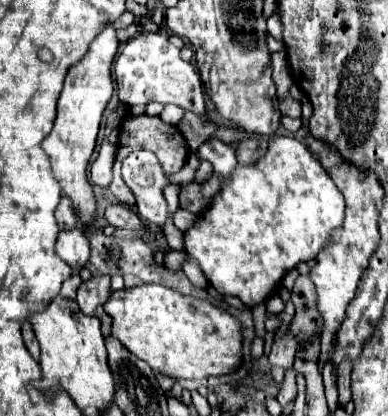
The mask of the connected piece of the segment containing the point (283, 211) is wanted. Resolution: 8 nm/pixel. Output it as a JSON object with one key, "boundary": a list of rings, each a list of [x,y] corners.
{"boundary":[[[296,137],[270,139],[268,151],[252,165],[236,165],[232,183],[222,187],[212,199],[212,207],[198,215],[194,227],[184,233],[184,251],[198,261],[210,285],[222,295],[234,295],[244,305],[256,307],[270,299],[284,275],[302,261],[316,259],[320,249],[332,241],[332,233],[340,229],[344,219],[344,197],[332,183],[324,167]]]}

